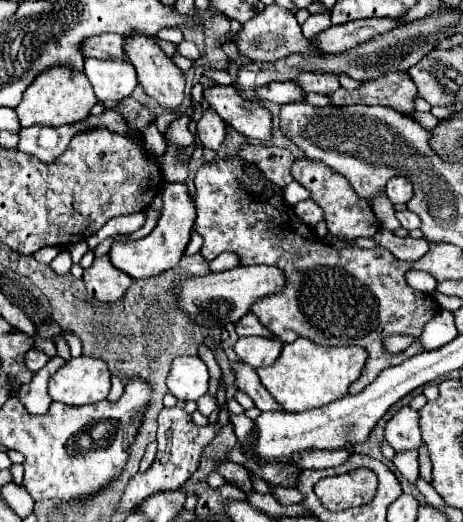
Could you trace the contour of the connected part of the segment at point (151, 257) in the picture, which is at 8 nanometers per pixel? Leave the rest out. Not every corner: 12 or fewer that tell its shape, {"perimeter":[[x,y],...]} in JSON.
{"perimeter":[[166,182],[162,216],[146,238],[116,242],[112,264],[132,278],[174,268],[196,206]]}

